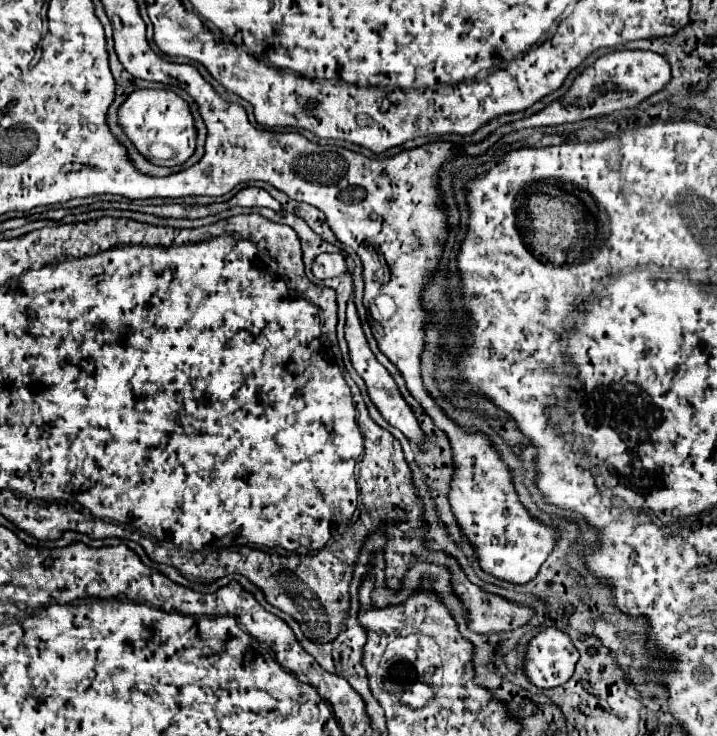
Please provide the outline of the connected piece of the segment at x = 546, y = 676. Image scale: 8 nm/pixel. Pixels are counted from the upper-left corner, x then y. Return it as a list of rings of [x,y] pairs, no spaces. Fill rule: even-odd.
[[[551,626],[530,639],[524,657],[524,673],[538,689],[552,689],[572,677],[576,661],[578,649],[570,637]]]

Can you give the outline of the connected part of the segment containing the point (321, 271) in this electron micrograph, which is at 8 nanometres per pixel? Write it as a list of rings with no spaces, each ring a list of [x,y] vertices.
[[[322,253],[312,263],[312,273],[316,279],[328,279],[342,275],[346,271],[346,261],[340,253]]]

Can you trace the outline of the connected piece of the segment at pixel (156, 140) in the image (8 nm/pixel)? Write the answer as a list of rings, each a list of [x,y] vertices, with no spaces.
[[[138,89],[120,107],[120,125],[138,151],[156,165],[182,165],[196,149],[196,125],[188,103],[168,89]]]

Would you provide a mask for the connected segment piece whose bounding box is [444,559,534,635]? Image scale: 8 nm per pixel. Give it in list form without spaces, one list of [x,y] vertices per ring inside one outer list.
[[[450,559],[444,563],[444,567],[448,567],[448,571],[450,571],[452,593],[462,599],[462,605],[464,605],[464,609],[468,611],[468,629],[470,629],[470,631],[480,633],[480,635],[484,635],[484,633],[512,631],[512,629],[516,629],[516,627],[522,627],[522,625],[534,615],[534,611],[528,609],[528,607],[520,607],[520,605],[516,605],[516,603],[510,603],[510,601],[506,601],[506,599],[498,597],[498,595],[490,595],[490,593],[482,591],[480,587],[472,585],[472,583],[468,581],[468,577],[464,575],[464,571],[462,571],[458,565],[454,565]]]

